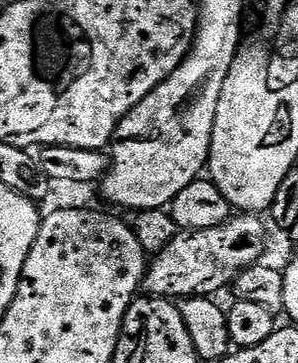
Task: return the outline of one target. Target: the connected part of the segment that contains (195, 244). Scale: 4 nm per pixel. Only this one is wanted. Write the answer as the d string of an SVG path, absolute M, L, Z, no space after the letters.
M242 212L230 217L228 221L216 228L183 230L175 234L174 239L165 248L149 259L144 283L145 293L156 298L181 300L183 298L204 298L214 294L217 289L229 287L242 270L257 263L264 253L267 223L258 218L261 217L257 213Z

